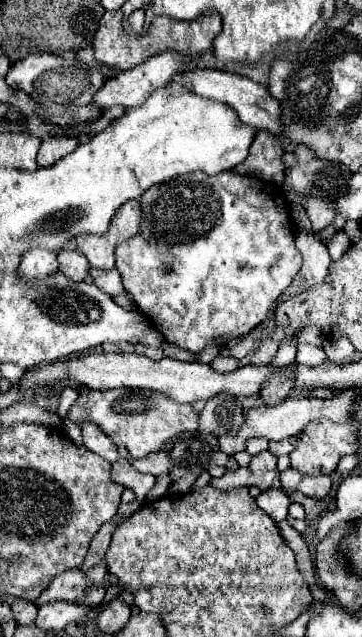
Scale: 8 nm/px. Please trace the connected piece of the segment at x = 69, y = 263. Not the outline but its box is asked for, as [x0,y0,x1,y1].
[57,250,89,282]

